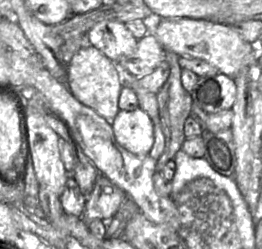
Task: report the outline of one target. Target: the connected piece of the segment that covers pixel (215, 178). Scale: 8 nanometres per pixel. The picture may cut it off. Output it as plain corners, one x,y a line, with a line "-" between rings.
180,149
174,156
176,170
171,180
171,198
174,198
181,189
190,181
197,178
208,178
216,186
224,186
225,190
233,190
236,185
233,177
216,171
205,159
205,157
191,157

